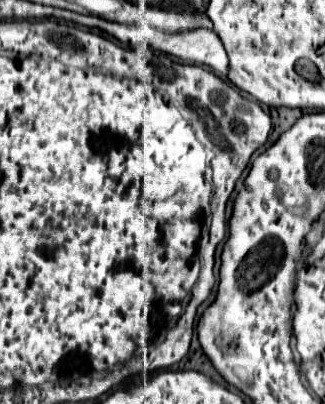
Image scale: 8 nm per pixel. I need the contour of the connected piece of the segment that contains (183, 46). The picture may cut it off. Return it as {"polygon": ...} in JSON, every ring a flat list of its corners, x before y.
{"polygon":[[147,30,145,42,153,50,171,54,187,64,197,64,197,66,205,64,219,76,229,74,227,52,219,42,219,36,211,34,209,30,193,30,193,34,173,34,173,36]]}

